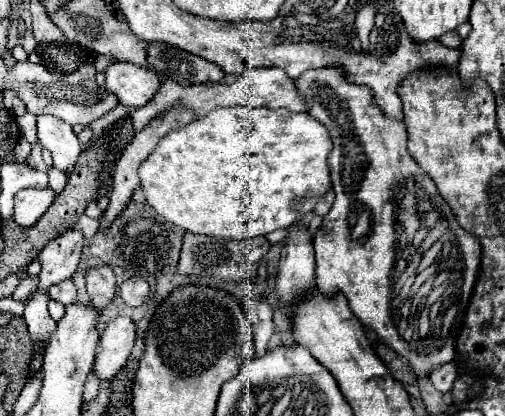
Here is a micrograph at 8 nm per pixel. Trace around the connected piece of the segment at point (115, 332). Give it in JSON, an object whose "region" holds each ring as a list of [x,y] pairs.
{"region":[[[126,316],[108,322],[96,346],[96,358],[94,358],[96,378],[110,380],[126,364],[134,344],[134,332],[136,332],[134,322]]]}

